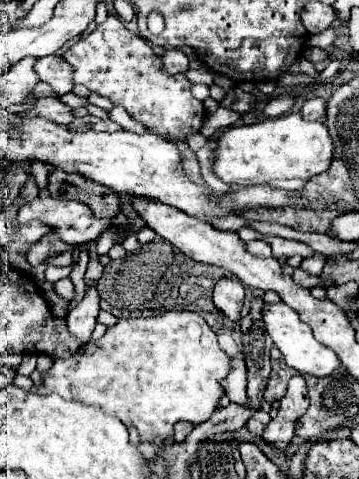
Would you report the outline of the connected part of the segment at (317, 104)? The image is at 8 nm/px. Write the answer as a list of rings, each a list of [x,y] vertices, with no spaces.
[[[322,97],[308,99],[302,107],[302,115],[306,115],[306,119],[310,121],[324,121],[326,119],[326,99]]]

